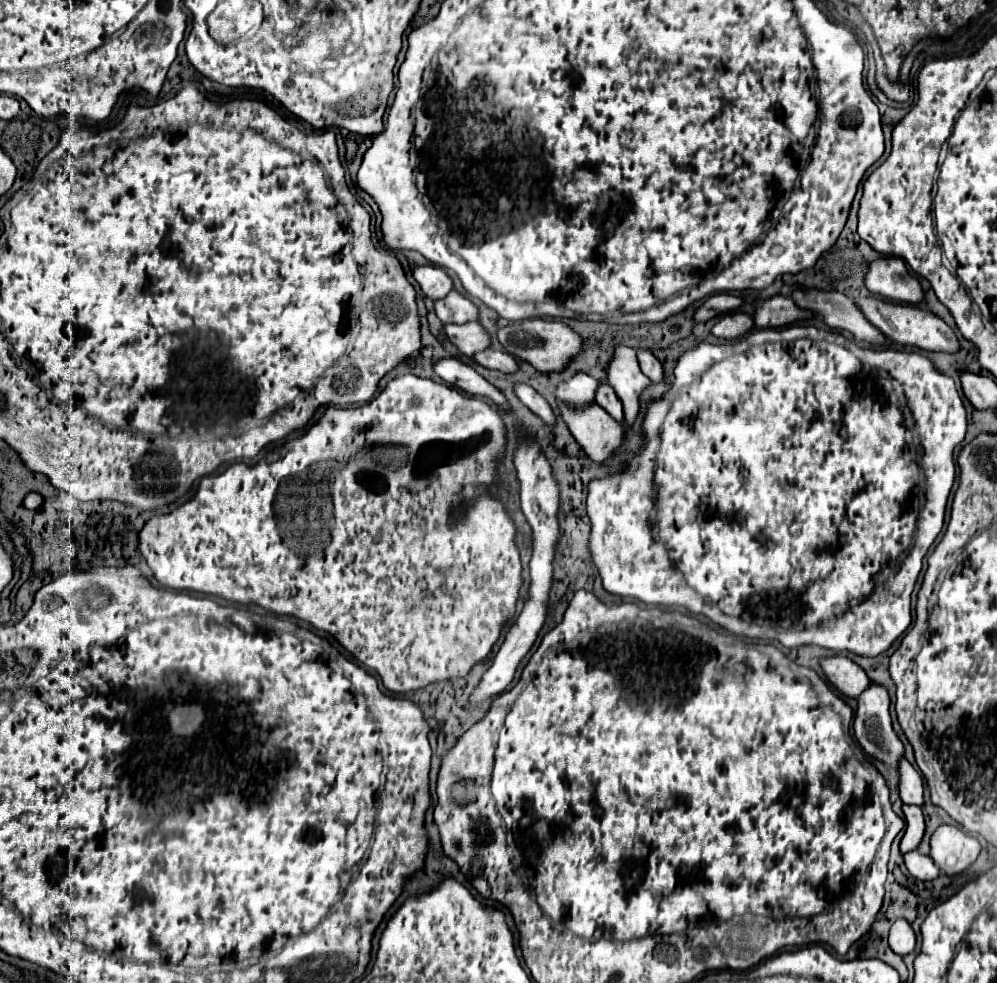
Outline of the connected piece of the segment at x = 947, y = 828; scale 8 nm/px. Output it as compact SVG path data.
M939 825L931 835L931 859L945 875L965 871L979 855L981 845L975 837L953 825Z

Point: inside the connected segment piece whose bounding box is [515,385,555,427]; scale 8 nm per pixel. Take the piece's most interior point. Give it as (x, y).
(528, 395)

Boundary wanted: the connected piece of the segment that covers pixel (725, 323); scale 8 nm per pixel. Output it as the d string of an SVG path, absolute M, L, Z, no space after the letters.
M735 311L735 313L727 313L727 315L719 317L719 321L713 327L713 335L721 337L721 339L739 339L739 337L747 335L753 327L755 327L755 323L747 313Z

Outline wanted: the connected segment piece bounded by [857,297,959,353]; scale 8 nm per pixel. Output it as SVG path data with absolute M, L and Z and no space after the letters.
M873 297L867 299L859 299L857 305L861 307L861 311L865 313L865 317L889 339L893 339L899 345L911 345L911 347L919 347L925 351L943 351L943 353L957 353L959 351L959 341L953 333L953 329L939 319L937 315L923 311L919 307L911 307L911 305L895 305L895 303L887 303L887 301L879 301Z

